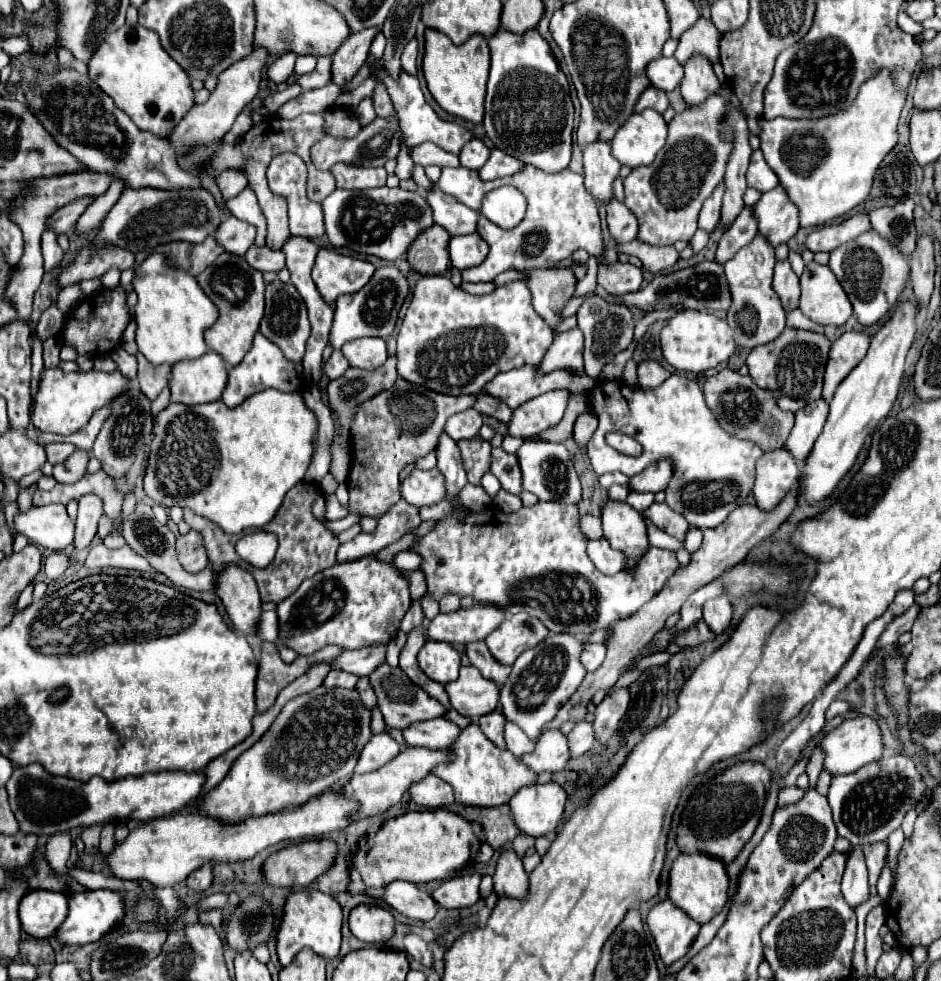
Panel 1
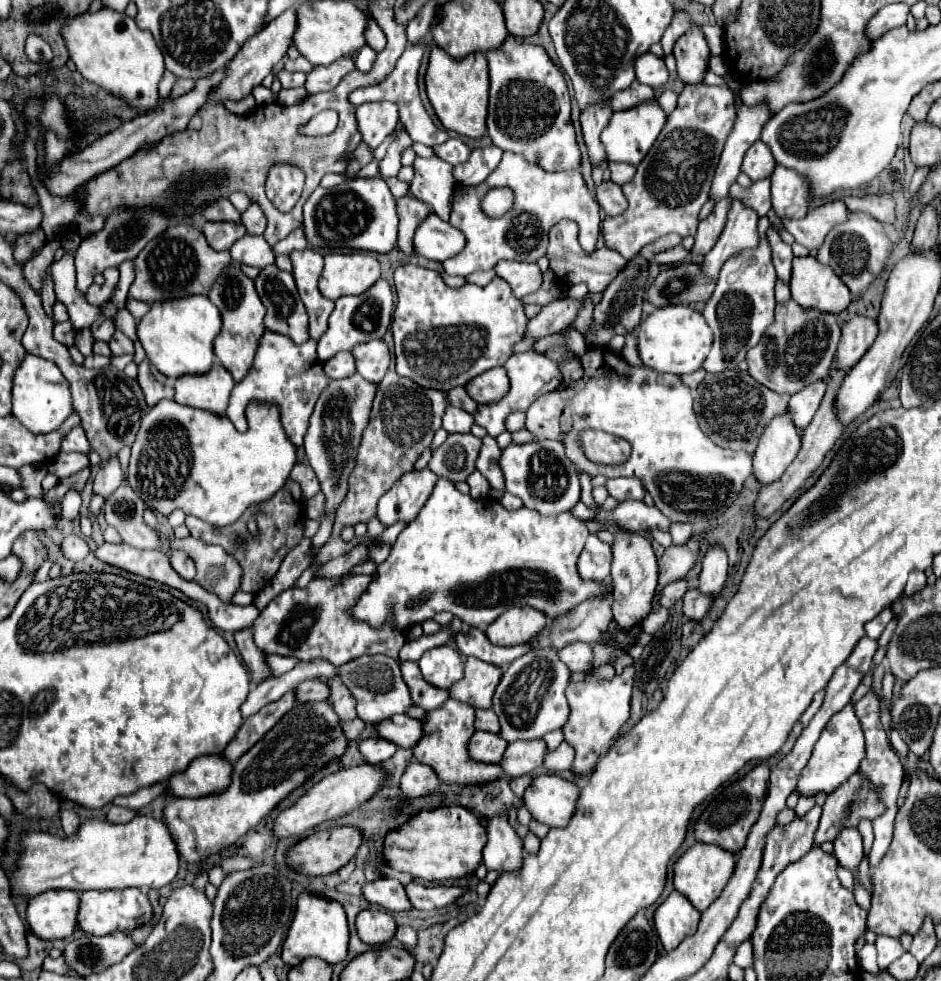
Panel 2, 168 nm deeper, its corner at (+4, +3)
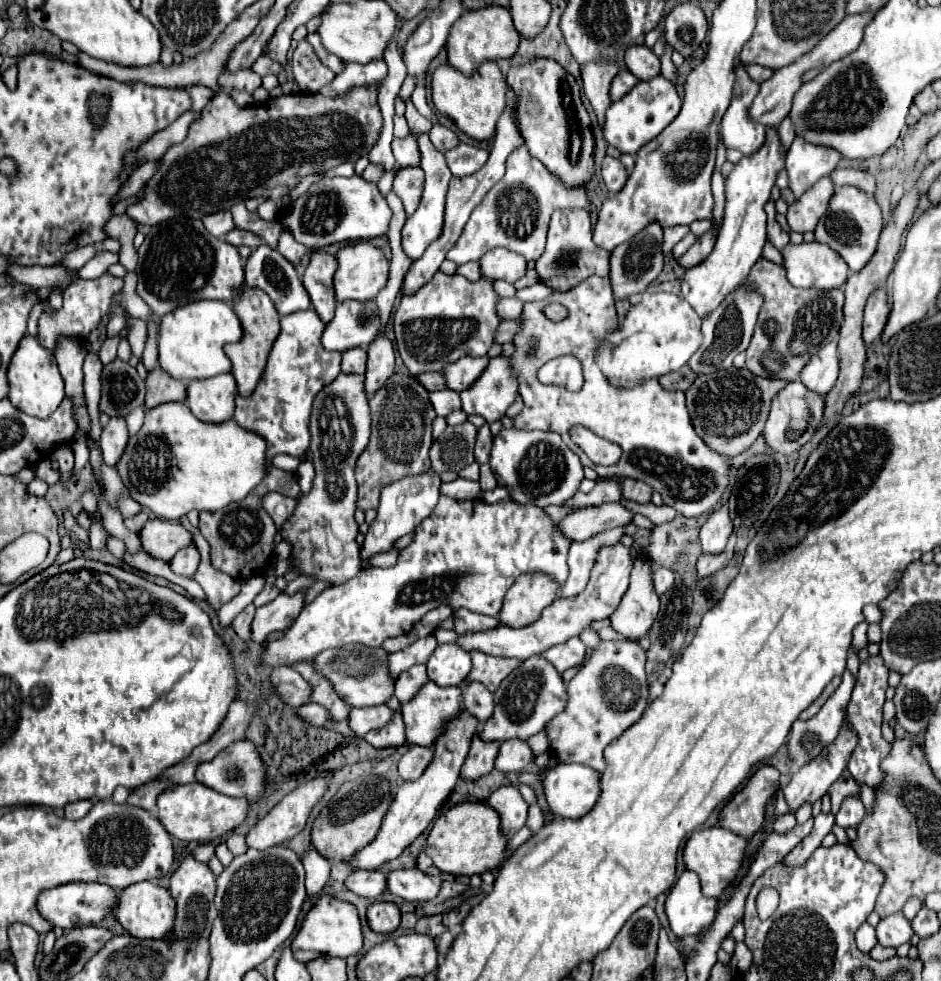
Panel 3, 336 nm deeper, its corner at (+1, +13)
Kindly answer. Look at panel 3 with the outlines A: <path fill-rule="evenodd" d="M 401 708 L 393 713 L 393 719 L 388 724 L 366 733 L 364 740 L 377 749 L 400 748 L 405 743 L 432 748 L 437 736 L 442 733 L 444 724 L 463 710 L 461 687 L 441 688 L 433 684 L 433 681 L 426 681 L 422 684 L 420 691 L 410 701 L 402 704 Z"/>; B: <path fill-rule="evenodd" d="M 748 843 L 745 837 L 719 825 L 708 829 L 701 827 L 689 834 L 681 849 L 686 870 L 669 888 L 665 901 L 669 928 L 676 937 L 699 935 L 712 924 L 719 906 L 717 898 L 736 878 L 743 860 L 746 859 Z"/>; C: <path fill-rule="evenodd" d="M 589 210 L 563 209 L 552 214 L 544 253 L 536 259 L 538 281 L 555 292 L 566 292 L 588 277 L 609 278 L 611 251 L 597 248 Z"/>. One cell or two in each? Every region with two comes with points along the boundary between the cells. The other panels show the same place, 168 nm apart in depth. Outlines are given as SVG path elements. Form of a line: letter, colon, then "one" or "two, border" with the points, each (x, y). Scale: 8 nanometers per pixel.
A: two, border (401, 710), (404, 726), (406, 742)
B: two, border (686, 869), (688, 868), (697, 875), (701, 891), (704, 894), (716, 898)
C: one

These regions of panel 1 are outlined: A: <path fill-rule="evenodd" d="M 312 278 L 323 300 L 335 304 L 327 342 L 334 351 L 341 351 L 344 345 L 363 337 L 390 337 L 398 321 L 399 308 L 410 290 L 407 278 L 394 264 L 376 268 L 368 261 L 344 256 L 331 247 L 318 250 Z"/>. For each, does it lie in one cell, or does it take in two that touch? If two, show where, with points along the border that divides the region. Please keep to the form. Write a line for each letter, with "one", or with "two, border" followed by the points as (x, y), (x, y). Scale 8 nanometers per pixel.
A: two, border (376, 268), (366, 284), (357, 291), (342, 294), (334, 303)

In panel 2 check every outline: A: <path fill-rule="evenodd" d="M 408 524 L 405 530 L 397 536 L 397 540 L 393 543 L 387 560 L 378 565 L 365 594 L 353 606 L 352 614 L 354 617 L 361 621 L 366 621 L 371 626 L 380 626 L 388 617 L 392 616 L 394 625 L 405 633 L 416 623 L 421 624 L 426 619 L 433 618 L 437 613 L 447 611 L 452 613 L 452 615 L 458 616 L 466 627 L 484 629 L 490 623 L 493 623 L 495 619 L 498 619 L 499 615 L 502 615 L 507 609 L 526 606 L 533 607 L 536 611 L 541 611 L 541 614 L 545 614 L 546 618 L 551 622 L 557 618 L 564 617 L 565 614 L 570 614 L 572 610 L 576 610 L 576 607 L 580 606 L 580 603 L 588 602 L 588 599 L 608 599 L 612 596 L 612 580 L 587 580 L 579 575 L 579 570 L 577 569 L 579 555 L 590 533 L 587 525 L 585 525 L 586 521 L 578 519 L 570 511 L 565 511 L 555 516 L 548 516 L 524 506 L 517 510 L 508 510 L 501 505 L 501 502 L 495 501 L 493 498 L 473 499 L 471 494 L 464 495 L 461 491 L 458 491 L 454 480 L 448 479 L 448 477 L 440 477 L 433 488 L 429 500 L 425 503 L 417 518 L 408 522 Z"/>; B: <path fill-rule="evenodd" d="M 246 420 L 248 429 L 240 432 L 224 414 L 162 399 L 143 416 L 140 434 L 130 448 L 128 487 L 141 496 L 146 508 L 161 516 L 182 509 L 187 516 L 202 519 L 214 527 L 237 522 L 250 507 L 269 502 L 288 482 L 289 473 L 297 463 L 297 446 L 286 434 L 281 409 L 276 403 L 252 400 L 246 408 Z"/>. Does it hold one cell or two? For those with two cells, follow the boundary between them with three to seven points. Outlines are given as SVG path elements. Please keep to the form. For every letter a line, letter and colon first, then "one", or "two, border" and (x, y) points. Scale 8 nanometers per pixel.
A: one
B: one

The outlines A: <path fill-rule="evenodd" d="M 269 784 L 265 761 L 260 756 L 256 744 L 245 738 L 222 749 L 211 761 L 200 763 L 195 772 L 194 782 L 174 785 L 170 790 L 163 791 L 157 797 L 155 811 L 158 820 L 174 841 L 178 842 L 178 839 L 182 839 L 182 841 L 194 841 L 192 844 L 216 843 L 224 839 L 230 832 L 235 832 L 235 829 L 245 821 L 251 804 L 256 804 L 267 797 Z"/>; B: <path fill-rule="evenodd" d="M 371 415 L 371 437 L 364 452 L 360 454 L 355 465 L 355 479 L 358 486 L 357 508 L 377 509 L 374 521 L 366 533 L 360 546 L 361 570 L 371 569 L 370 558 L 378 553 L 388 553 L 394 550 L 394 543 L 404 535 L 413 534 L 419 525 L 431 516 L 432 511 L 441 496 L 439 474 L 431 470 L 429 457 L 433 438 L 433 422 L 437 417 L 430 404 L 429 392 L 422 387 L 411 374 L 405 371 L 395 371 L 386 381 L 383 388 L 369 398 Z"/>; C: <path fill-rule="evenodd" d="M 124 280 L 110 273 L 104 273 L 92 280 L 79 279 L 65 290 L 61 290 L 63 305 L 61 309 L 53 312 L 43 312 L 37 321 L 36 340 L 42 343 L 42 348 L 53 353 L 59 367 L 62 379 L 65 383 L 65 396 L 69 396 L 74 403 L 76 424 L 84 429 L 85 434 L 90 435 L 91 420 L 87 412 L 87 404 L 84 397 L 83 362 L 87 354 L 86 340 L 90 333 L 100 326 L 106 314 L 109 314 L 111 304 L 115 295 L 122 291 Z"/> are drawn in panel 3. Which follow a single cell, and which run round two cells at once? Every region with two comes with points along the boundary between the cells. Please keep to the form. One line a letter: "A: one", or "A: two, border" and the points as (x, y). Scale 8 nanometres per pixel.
A: two, border (195, 780), (228, 796), (242, 797), (250, 804)
B: two, border (430, 470), (404, 476), (388, 483), (380, 492), (377, 508)
C: two, border (82, 339), (64, 336), (58, 342), (57, 350), (53, 354)

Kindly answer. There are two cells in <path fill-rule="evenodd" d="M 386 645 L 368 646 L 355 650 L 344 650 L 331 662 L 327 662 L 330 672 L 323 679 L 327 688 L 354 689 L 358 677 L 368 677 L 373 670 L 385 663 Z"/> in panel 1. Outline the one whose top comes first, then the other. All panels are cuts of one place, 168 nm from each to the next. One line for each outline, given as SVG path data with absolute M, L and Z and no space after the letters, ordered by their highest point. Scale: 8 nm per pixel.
M386 645L368 646L355 650L344 650L331 662L327 662L330 670L342 670L356 677L368 677L373 670L385 663Z
M330 670L330 672L323 679L322 685L327 688L344 688L354 689L357 684L357 679L353 674L342 670Z

